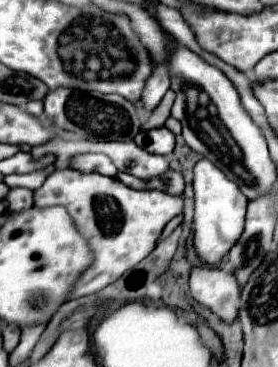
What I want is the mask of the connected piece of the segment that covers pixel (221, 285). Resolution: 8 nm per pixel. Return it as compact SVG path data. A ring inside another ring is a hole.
M192 267L188 283L192 297L198 303L208 305L208 309L212 309L224 321L232 321L236 317L240 287L232 275L224 273L218 267Z

